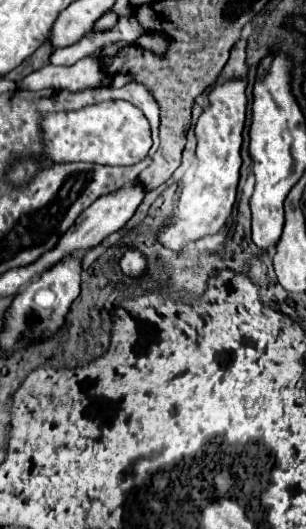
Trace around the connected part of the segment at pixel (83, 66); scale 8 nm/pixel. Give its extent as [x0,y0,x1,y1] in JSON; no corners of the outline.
[18,57,104,91]

